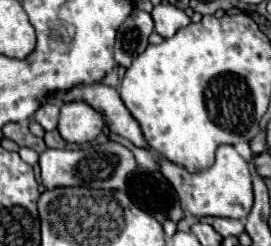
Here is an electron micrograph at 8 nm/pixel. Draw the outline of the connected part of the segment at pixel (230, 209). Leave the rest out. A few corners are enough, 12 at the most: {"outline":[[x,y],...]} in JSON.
{"outline":[[220,145],[190,173],[164,157],[184,212],[242,219],[254,201],[248,163]]}

